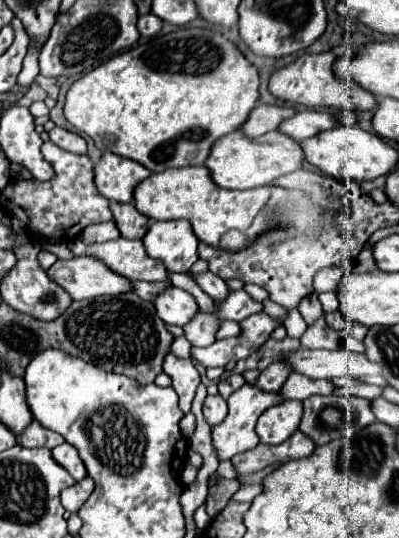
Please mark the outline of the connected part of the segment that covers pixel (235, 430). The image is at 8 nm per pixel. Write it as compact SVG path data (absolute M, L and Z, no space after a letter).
M252 383L242 385L234 395L230 395L228 397L228 415L226 415L226 419L212 427L212 445L214 445L218 461L232 459L234 455L244 453L244 451L256 447L258 445L258 435L254 431L254 425L256 425L258 417L268 407L278 405L278 403L282 403L282 399L278 399L278 393L262 393Z

